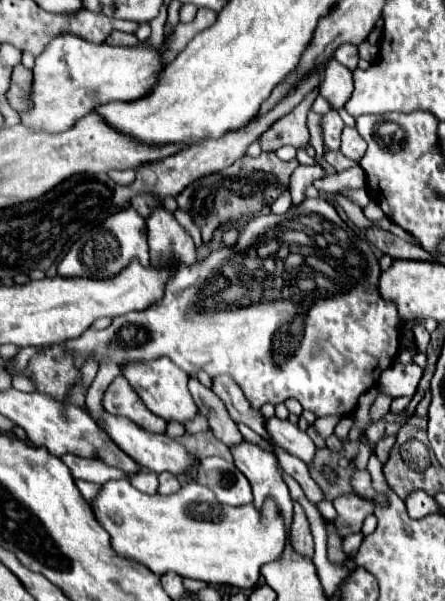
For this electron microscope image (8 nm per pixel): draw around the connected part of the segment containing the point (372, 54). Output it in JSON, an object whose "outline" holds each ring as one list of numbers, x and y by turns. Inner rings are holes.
{"outline":[[362,42,358,46,358,50,360,50,360,58,364,58,368,62,374,62,378,58,378,46,372,46,370,42]]}

